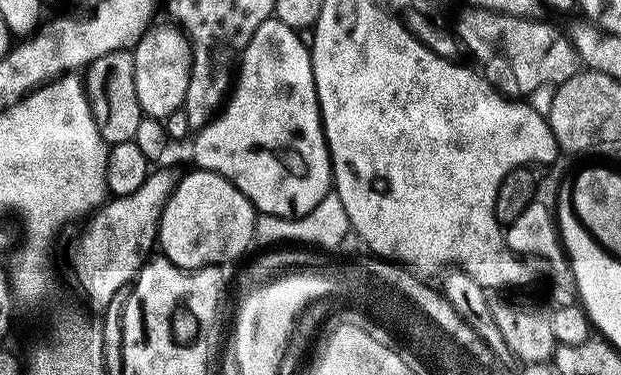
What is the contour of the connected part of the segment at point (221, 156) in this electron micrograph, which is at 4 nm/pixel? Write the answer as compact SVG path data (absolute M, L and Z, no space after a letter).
M275 16L263 20L263 24L259 24L259 28L255 28L255 36L251 36L251 40L247 44L247 48L240 56L239 69L235 74L235 85L232 87L231 93L228 95L227 101L222 105L219 113L214 117L212 122L208 122L201 130L196 131L193 142L193 158L198 167L202 170L210 170L219 176L223 176L235 188L239 188L239 192L243 192L243 196L247 196L247 200L253 206L254 210L262 215L269 215L279 219L298 219L304 217L312 211L313 208L321 200L325 194L331 190L331 163L329 161L329 144L325 141L325 128L321 125L321 105L317 99L317 89L315 88L315 76L313 75L313 59L311 50L308 45L301 43L302 35L298 31L287 28L287 24L283 24Z

